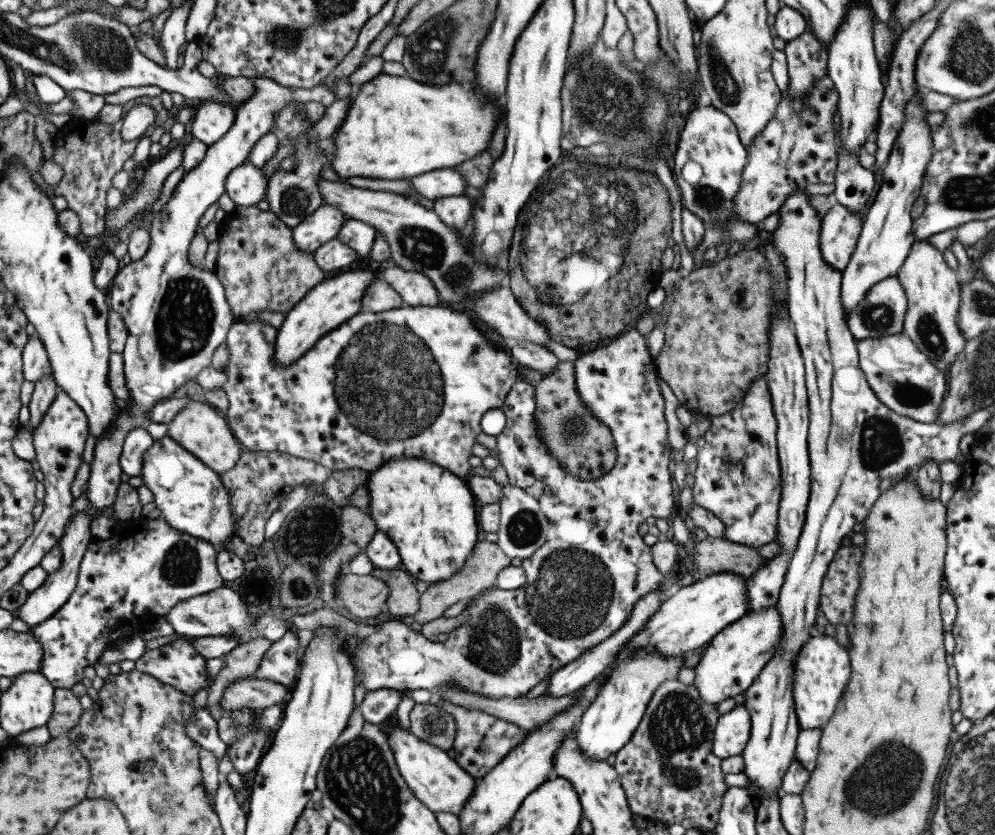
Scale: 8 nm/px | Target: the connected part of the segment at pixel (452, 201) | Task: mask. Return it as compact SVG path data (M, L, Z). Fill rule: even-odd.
M466 195L442 196L434 198L433 211L454 232L462 230L470 220L472 200Z

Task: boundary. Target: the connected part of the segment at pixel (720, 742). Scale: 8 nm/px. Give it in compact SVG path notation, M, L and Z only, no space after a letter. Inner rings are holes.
M744 704L721 714L714 730L712 752L718 758L742 754L751 735L751 716Z

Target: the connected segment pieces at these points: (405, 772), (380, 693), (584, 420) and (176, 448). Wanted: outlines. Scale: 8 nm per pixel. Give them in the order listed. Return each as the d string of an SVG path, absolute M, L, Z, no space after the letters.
M401 724L389 726L387 734L398 770L416 798L420 799L436 816L438 812L451 812L460 816L466 801L474 793L476 779L455 759L448 757L447 751L416 737L411 731L404 730Z
M382 688L372 690L372 692L367 691L362 703L356 708L359 709L367 722L379 725L384 723L392 712L395 712L400 702L402 702L401 691Z
M560 361L556 370L541 382L534 386L536 391L536 423L538 431L542 435L542 441L549 452L559 459L569 474L578 476L581 480L600 479L609 472L616 463L617 451L614 447L614 438L610 428L596 420L596 416L582 404L578 392L576 392L575 363L572 361Z
M166 436L158 439L148 450L145 450L140 476L144 481L143 486L150 489L150 492L154 495L153 502L162 513L160 518L175 530L205 540L214 545L217 551L224 548L226 541L230 541L230 537L238 535L235 533L235 519L231 512L230 496L224 489L219 475L196 459L196 456L187 452L180 444L177 444L172 437Z

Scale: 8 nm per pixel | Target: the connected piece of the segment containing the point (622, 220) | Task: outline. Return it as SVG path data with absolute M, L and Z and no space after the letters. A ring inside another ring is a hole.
M565 158L538 182L535 192L517 217L512 246L507 255L507 283L520 306L548 330L552 340L570 348L583 349L591 342L620 335L626 326L635 326L646 314L648 294L660 287L661 258L672 234L670 194L648 167L643 166L638 172L636 168L620 170L594 164L579 166L578 159L571 161ZM605 283L602 298L596 298L596 290ZM586 302L590 308L584 308Z

